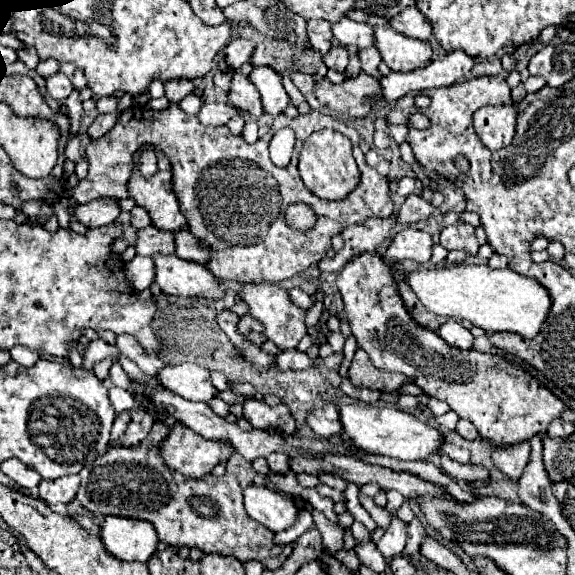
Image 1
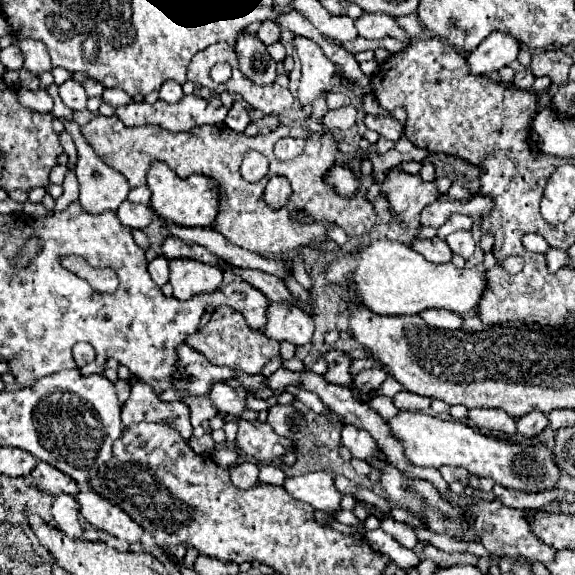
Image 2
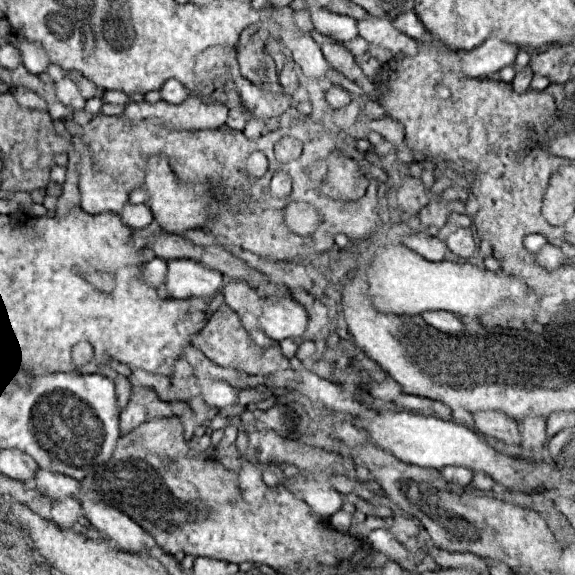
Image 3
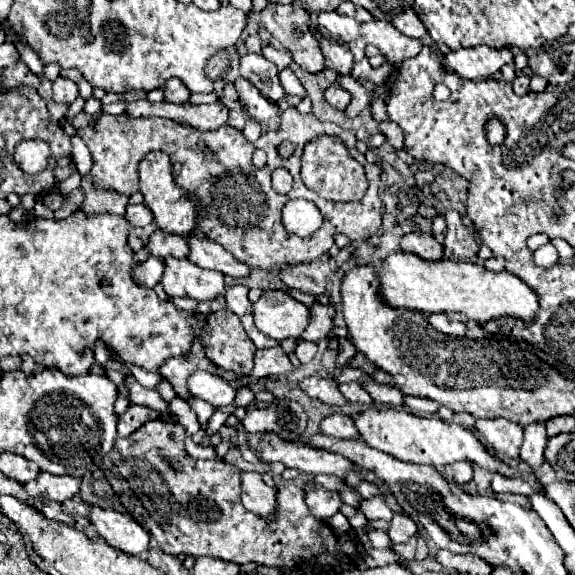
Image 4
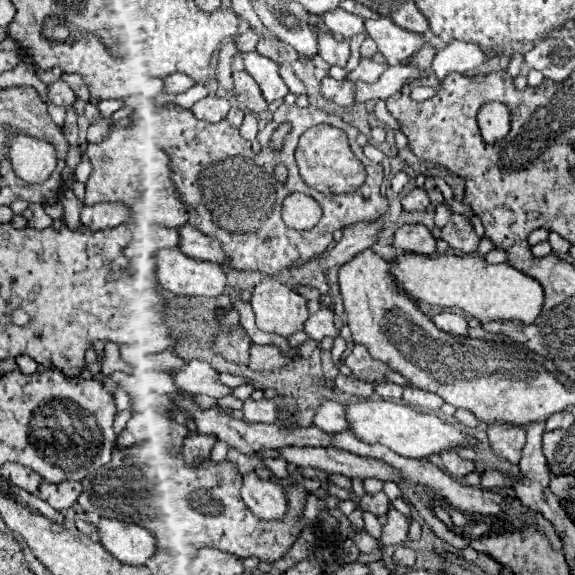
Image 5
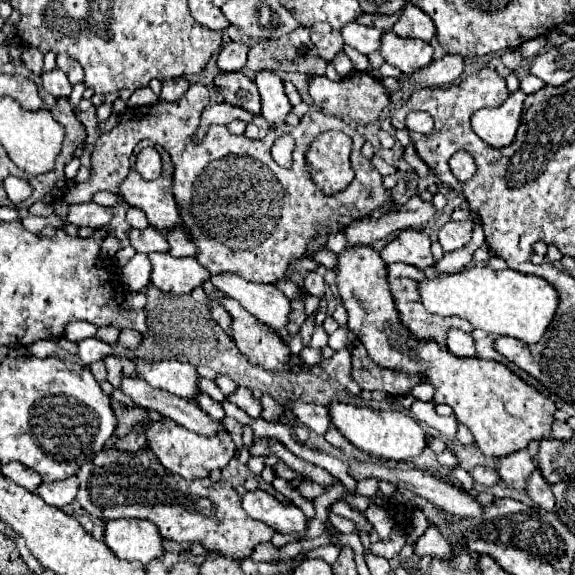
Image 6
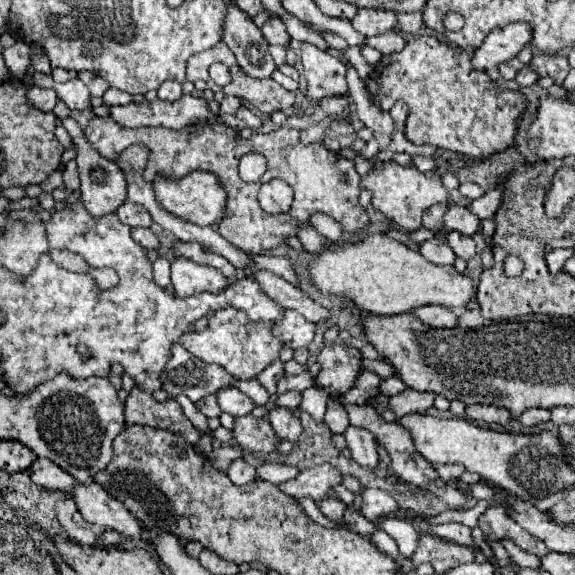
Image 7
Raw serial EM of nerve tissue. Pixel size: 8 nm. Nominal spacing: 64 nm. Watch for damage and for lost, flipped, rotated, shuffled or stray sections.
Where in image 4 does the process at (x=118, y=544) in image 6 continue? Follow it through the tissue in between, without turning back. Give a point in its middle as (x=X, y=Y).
(x=129, y=537)

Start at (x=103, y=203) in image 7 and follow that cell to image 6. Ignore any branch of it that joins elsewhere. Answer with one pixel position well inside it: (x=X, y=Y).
(x=89, y=214)

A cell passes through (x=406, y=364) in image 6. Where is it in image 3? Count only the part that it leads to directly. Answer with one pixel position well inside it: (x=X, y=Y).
(x=507, y=372)

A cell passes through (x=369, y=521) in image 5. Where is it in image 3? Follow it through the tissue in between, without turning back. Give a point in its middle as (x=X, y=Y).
(x=382, y=541)

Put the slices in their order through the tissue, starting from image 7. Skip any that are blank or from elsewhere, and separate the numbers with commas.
7, 2, 3, 4, 5, 1, 6

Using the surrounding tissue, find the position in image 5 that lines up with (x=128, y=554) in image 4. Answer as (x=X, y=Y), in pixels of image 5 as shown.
(x=129, y=560)

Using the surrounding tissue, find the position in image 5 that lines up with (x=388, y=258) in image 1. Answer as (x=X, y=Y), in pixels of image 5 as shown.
(x=387, y=252)

